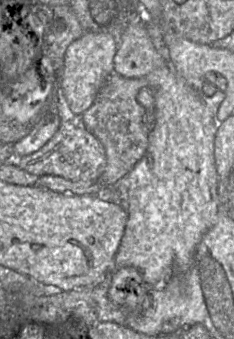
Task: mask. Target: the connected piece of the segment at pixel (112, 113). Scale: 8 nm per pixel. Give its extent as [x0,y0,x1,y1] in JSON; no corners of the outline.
[37,74,149,195]

